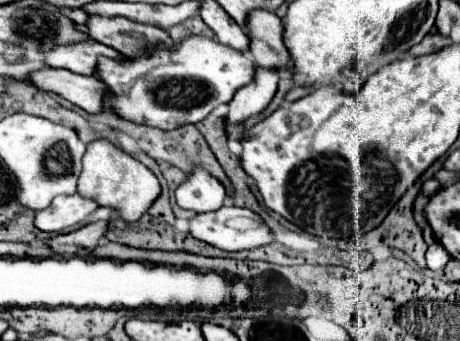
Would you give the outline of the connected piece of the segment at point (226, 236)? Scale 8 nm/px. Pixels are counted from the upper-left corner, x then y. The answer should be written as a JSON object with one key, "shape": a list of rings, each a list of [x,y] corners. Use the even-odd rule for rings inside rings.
{"shape":[[[222,207],[218,211],[212,213],[200,213],[196,217],[190,219],[190,235],[194,239],[200,239],[212,247],[224,249],[224,251],[242,251],[242,249],[254,249],[254,247],[262,247],[274,241],[270,229],[264,225],[264,221],[252,213],[250,209],[242,209],[242,207]]]}

